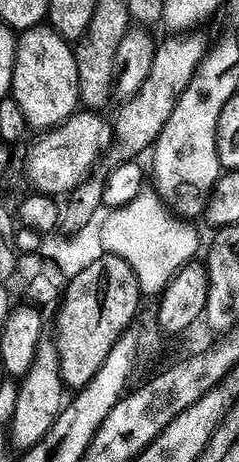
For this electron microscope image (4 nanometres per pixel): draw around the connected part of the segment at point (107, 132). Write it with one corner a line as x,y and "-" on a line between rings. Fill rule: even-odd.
80,112
69,118
63,125
56,127
51,132
45,133
44,138
28,154
28,178
32,181
32,190
45,196
61,196
60,194
71,195
80,189
85,182
89,181
92,169
96,161
114,146
114,126
111,121
99,118
96,112

